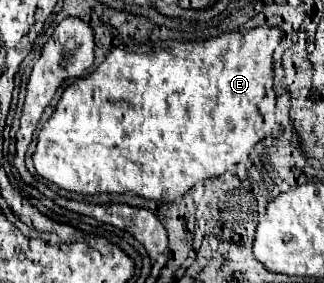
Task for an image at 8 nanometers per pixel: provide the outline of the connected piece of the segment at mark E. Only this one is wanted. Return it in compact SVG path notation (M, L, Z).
M256 27L248 33L224 33L206 41L164 41L160 45L152 45L146 51L132 51L124 47L116 47L108 53L108 57L90 73L80 77L74 85L70 85L62 99L56 105L54 115L44 123L44 127L38 133L38 145L32 155L34 169L40 177L54 183L60 189L74 191L80 195L96 195L96 193L136 193L144 199L158 201L158 203L170 203L178 197L182 197L186 191L190 191L198 181L222 175L228 171L230 165L240 163L244 157L250 155L254 145L262 139L266 139L272 131L274 121L274 103L276 95L272 89L272 53L278 47L282 39L282 31L278 27Z

